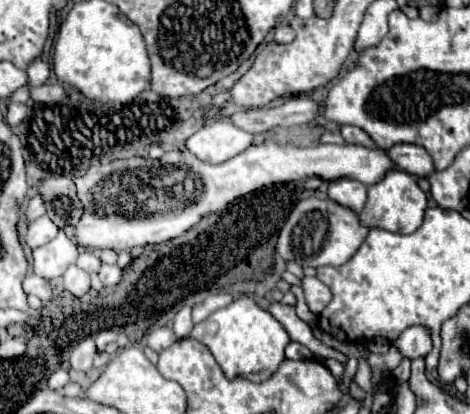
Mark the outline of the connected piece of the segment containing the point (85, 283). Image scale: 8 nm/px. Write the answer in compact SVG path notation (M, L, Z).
M70 266L64 272L64 288L68 292L72 292L74 296L78 296L78 298L84 296L90 290L90 276L88 276L88 272L84 272L78 266Z

